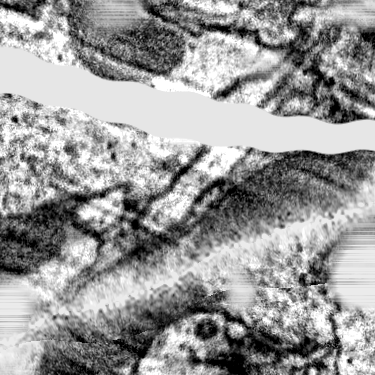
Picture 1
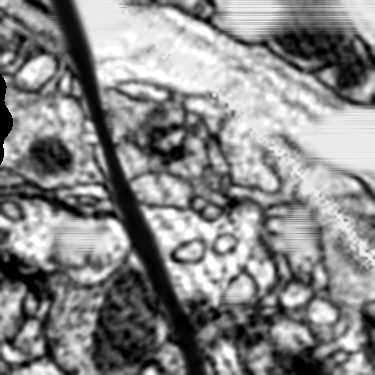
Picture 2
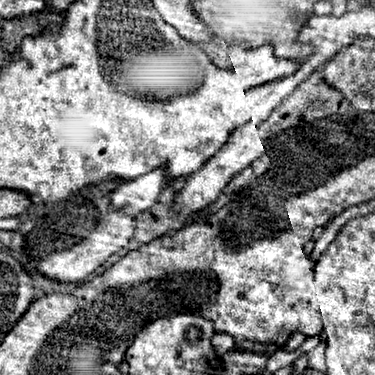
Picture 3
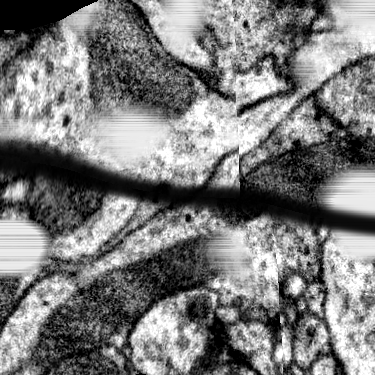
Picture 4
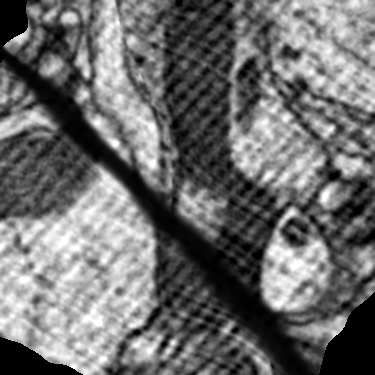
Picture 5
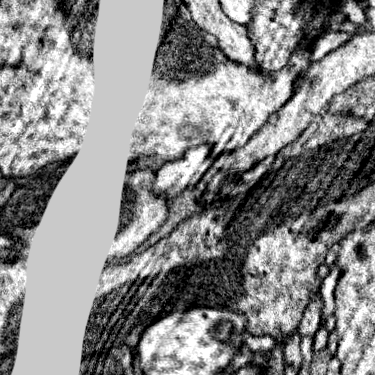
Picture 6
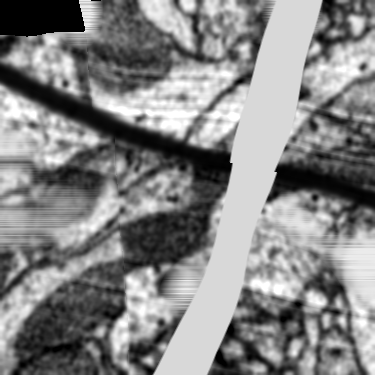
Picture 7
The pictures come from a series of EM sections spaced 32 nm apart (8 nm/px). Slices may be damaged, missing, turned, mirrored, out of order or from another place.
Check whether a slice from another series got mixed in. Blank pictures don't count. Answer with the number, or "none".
2

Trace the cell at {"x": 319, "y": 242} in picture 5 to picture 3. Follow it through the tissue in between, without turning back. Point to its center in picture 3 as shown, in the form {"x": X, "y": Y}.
{"x": 172, "y": 360}

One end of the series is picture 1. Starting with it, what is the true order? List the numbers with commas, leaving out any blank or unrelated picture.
1, 3, 4, 7, 6, 5

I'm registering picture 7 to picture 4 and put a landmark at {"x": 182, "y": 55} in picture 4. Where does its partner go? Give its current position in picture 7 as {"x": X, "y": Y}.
{"x": 162, "y": 23}

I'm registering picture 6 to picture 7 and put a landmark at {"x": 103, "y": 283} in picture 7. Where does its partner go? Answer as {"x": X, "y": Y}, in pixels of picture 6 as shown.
{"x": 137, "y": 295}

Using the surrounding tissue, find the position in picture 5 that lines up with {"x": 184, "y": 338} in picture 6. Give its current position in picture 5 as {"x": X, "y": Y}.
{"x": 288, "y": 268}

